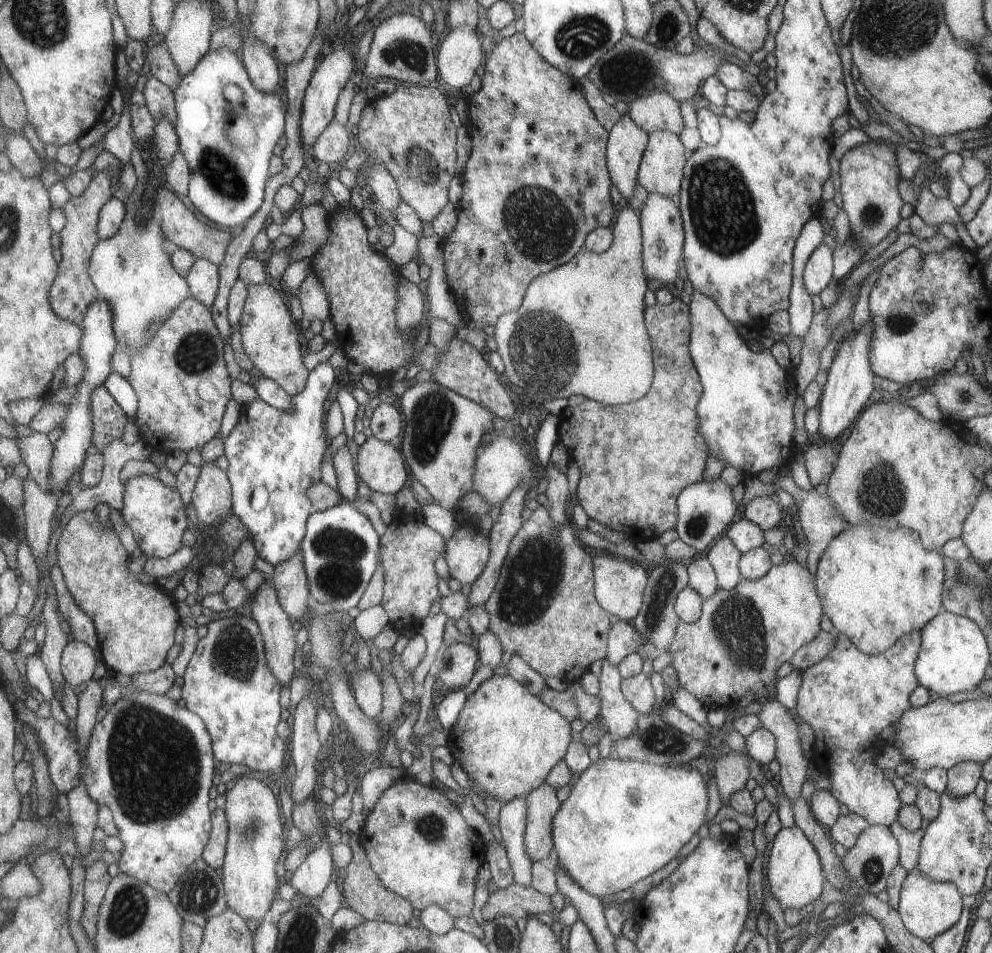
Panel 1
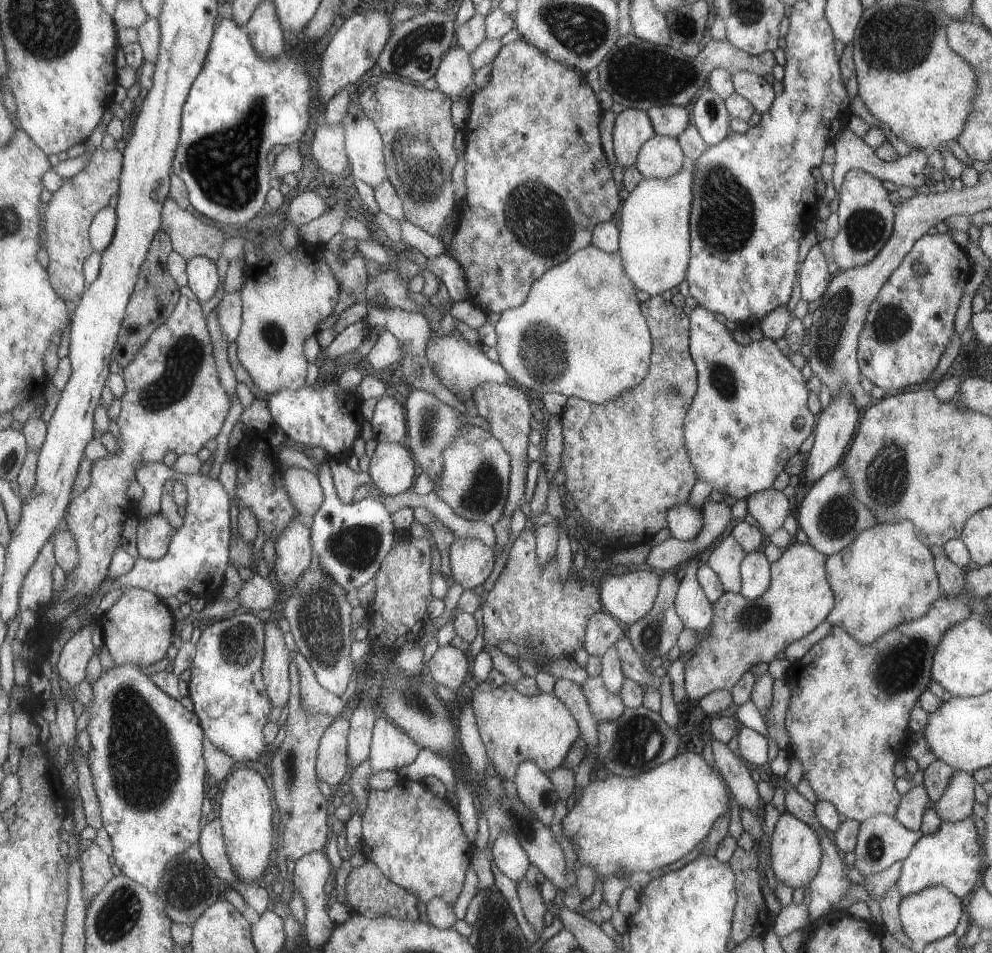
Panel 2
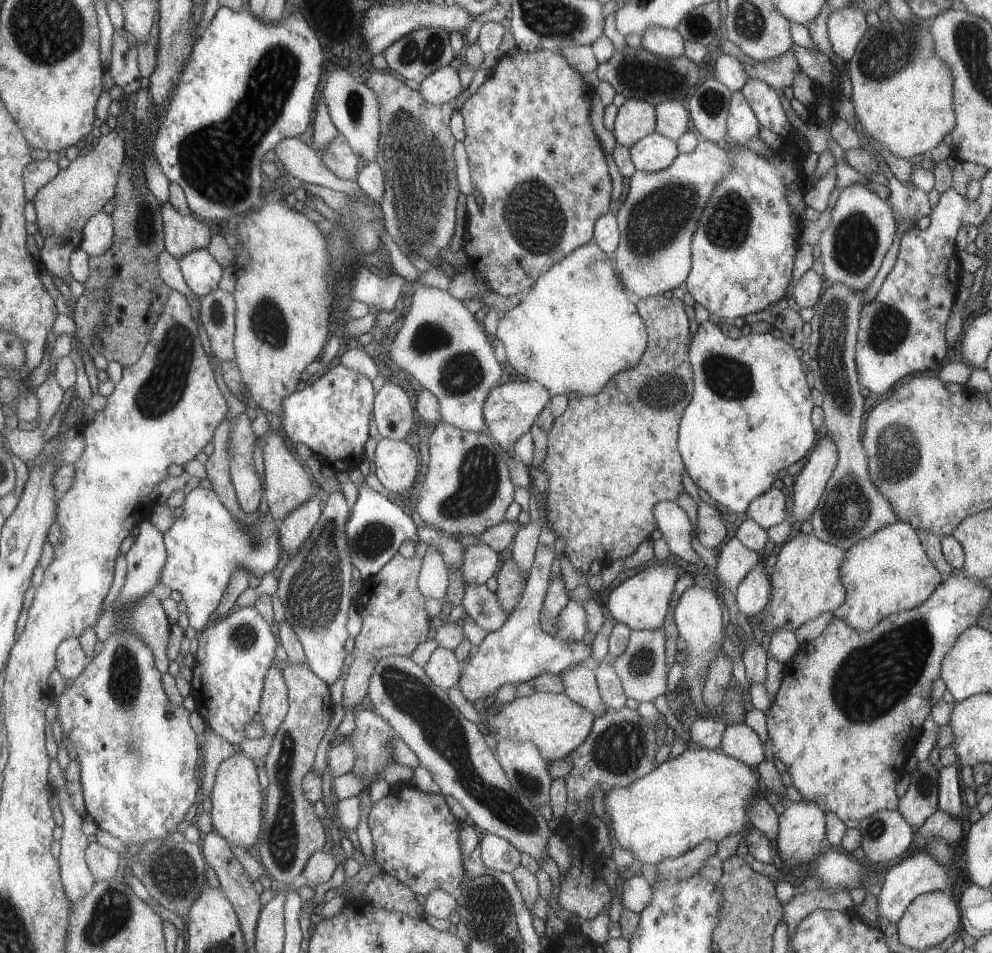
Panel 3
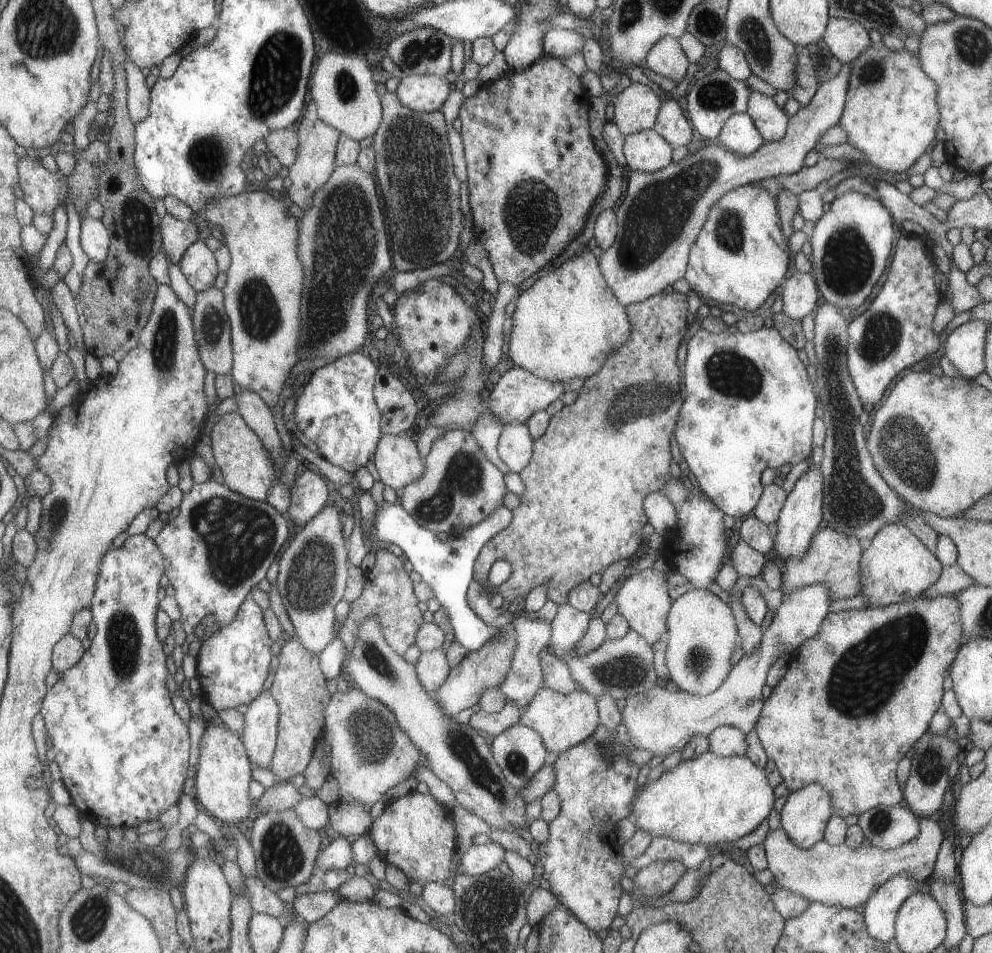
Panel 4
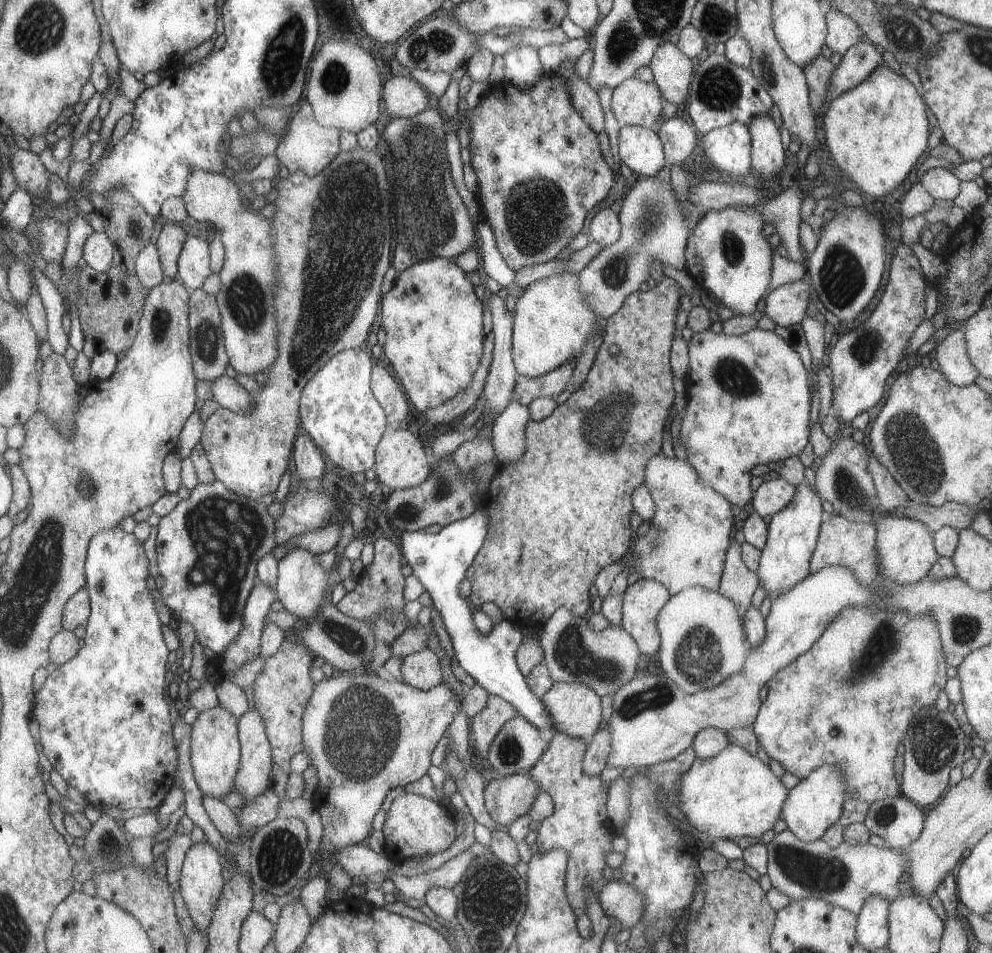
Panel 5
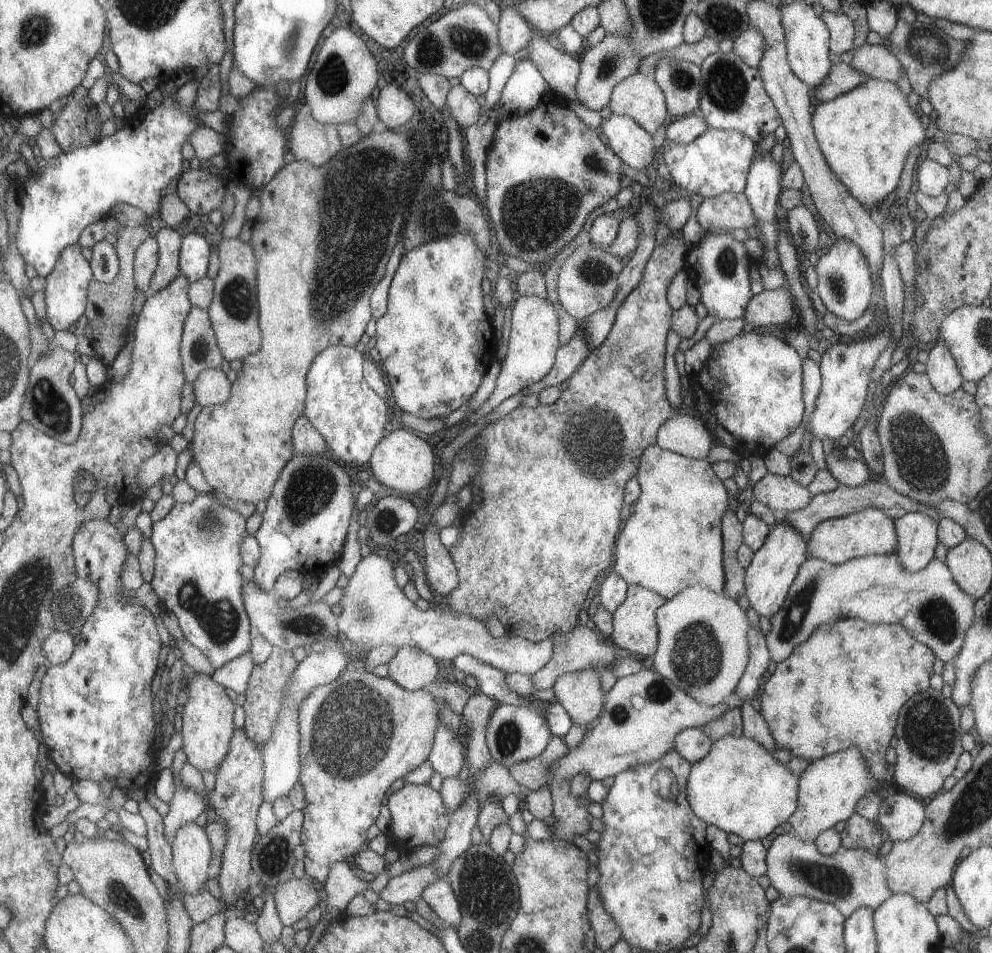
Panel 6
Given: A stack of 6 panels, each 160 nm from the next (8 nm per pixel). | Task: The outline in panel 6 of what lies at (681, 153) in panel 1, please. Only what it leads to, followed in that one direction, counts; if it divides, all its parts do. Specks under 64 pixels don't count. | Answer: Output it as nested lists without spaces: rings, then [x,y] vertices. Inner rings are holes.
[[[609,114],[599,124],[599,131],[621,162],[640,173],[650,171],[653,158],[652,136],[629,116]]]

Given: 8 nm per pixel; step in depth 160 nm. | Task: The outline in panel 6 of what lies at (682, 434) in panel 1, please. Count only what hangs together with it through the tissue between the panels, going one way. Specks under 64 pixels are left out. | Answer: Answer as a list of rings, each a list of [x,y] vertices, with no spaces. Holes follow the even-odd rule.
[[[681,229],[676,231],[677,234],[673,234],[673,231],[669,232],[664,244],[653,246],[653,251],[649,254],[647,263],[643,268],[641,280],[624,297],[615,314],[611,330],[609,330],[603,342],[597,348],[589,351],[583,363],[577,366],[575,372],[567,378],[567,388],[560,392],[559,398],[549,406],[538,405],[534,408],[524,405],[519,406],[516,410],[509,412],[507,416],[503,416],[501,420],[489,424],[479,434],[479,438],[475,438],[471,442],[477,448],[485,450],[485,454],[483,454],[483,466],[481,466],[479,476],[475,476],[471,484],[467,484],[469,490],[471,490],[472,501],[467,508],[469,514],[464,516],[464,522],[461,524],[459,544],[455,544],[449,550],[459,574],[459,586],[455,590],[451,590],[451,594],[445,596],[447,606],[453,612],[469,614],[469,616],[481,621],[485,621],[493,615],[500,620],[506,629],[506,634],[511,638],[525,638],[533,643],[552,637],[555,633],[569,634],[573,630],[573,626],[577,622],[577,614],[583,608],[583,602],[587,598],[587,590],[591,588],[591,584],[594,584],[595,576],[611,564],[611,554],[613,554],[613,546],[616,546],[616,539],[619,537],[619,524],[621,524],[621,520],[619,520],[619,510],[621,510],[621,504],[623,504],[621,496],[624,496],[627,483],[637,472],[637,464],[640,464],[639,454],[643,454],[651,444],[655,444],[655,432],[667,418],[671,418],[675,414],[691,416],[696,414],[693,404],[689,407],[683,404],[683,406],[680,405],[678,408],[669,410],[671,406],[665,398],[663,372],[661,372],[663,370],[663,352],[665,352],[665,334],[669,330],[669,320],[672,320],[672,318],[669,318],[669,316],[672,316],[671,308],[667,306],[665,292],[667,292],[667,286],[673,280],[673,276],[681,268],[683,254],[685,254]]]

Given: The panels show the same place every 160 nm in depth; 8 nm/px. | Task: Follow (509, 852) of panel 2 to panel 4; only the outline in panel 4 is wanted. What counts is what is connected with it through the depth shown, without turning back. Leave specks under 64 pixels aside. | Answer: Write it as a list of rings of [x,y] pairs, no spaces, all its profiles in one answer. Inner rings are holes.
[[[497,841],[489,844],[473,844],[463,856],[461,866],[464,875],[481,875],[489,870],[497,869],[501,862],[505,863],[505,848]]]

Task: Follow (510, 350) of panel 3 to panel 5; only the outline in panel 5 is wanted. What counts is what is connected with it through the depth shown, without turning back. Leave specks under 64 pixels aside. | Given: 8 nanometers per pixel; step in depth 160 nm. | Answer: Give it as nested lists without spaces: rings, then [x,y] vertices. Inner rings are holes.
[[[559,272],[537,280],[515,304],[513,360],[518,376],[535,378],[569,361],[569,354],[583,352],[584,341],[597,330],[599,319],[585,304],[577,290],[577,275]]]

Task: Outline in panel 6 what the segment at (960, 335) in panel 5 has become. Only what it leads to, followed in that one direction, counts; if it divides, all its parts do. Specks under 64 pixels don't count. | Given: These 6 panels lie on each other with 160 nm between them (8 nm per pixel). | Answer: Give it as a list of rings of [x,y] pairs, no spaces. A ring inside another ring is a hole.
[[[941,342],[930,345],[925,362],[925,374],[937,394],[943,395],[960,389],[964,380],[949,348]]]

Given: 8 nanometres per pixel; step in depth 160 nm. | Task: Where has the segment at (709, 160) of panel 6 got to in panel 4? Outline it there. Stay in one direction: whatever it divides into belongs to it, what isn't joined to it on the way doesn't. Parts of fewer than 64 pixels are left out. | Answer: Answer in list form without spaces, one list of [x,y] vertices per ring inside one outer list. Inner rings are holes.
[[[745,111],[734,113],[724,122],[716,142],[731,153],[745,157],[756,153],[765,144],[760,132],[756,130],[755,124]]]

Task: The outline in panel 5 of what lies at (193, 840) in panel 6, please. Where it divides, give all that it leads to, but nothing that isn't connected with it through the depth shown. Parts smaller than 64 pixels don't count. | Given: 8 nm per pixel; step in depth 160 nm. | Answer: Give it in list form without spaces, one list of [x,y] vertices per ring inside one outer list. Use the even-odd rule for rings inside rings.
[[[205,838],[189,848],[183,870],[181,870],[181,893],[187,902],[194,924],[198,925],[201,932],[205,932],[205,934],[208,934],[209,926],[213,925],[217,906],[220,906],[221,894],[224,893],[223,867],[224,864],[219,850]]]

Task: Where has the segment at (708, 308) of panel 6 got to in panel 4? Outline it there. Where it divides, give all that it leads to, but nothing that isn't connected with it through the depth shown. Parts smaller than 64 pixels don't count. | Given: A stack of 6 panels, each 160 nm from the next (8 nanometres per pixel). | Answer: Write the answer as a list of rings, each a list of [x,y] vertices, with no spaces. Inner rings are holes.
[[[746,183],[725,192],[722,198],[717,200],[716,205],[709,210],[704,227],[689,248],[684,273],[684,279],[689,285],[689,289],[697,292],[703,298],[709,299],[708,304],[704,307],[714,301],[716,305],[719,303],[730,304],[741,310],[755,312],[755,308],[759,308],[763,304],[763,300],[773,292],[773,288],[777,288],[777,284],[781,282],[787,262],[789,262],[787,260],[789,250],[787,250],[787,242],[779,228],[779,218],[777,218],[773,198],[760,185]]]

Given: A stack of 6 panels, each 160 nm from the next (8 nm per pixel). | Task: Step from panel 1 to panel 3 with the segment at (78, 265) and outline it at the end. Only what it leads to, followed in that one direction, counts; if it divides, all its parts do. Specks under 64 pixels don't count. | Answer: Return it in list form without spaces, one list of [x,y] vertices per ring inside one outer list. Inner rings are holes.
[[[111,130],[105,136],[95,136],[91,144],[82,148],[69,168],[62,169],[35,196],[37,225],[44,240],[44,247],[40,251],[43,267],[62,279],[66,285],[73,282],[69,266],[72,255],[84,242],[85,226],[95,214],[103,211],[107,202],[116,197],[126,149],[125,139],[119,136],[117,130]]]

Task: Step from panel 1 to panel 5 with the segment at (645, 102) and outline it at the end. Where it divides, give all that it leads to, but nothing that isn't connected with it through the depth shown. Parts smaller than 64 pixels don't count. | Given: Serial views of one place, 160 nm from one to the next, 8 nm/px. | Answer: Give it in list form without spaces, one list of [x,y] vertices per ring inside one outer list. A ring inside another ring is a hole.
[[[673,116],[659,126],[659,132],[656,134],[664,146],[665,165],[664,169],[653,178],[661,182],[670,182],[671,166],[683,163],[685,158],[693,152],[695,145],[698,145],[699,133],[693,124]]]

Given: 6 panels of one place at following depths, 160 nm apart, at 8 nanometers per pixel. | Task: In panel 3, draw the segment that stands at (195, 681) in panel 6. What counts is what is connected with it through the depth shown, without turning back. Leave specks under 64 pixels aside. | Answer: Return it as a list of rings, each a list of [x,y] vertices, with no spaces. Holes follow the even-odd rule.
[[[235,752],[223,760],[216,770],[211,795],[213,825],[232,846],[256,850],[264,825],[264,805],[266,796],[259,782],[257,764],[245,752]]]

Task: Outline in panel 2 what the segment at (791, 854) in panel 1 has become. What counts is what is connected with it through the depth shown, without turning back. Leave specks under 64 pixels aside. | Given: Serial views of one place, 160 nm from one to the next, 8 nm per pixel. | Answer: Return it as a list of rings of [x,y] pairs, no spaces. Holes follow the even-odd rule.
[[[789,812],[779,815],[769,843],[770,868],[776,880],[780,880],[793,889],[806,888],[809,881],[812,881],[817,874],[817,866],[820,866],[819,856],[822,856],[822,850],[819,850],[819,845],[819,836],[813,828],[795,818]]]

